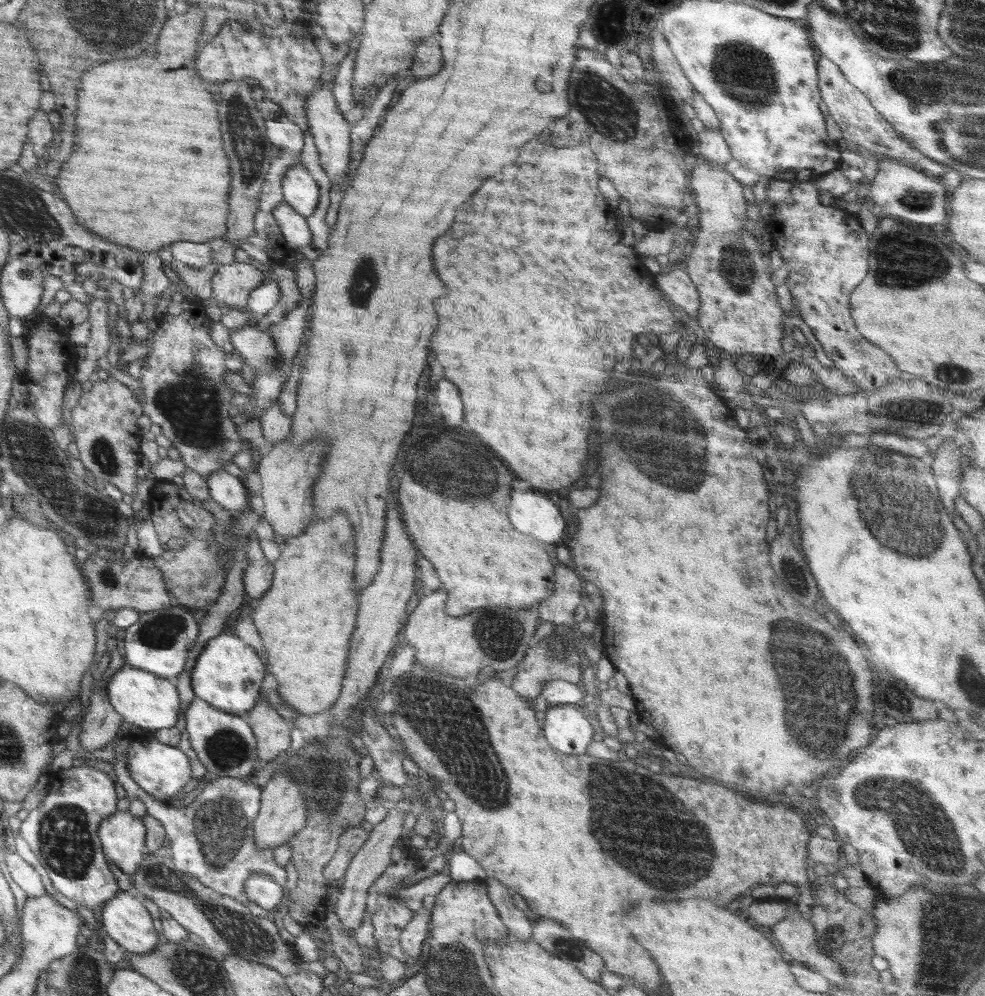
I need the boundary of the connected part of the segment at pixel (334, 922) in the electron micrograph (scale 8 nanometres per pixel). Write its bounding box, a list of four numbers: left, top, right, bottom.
[323,911,364,973]

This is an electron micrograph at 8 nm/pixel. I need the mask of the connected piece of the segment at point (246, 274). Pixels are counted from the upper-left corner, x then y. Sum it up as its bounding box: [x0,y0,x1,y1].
[212,262,264,311]

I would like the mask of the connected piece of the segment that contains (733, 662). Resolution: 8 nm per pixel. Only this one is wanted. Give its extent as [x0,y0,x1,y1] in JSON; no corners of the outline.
[570,356,874,796]

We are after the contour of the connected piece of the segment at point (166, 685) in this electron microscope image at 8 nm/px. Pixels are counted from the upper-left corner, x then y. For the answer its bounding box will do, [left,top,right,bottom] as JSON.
[107,664,180,731]

